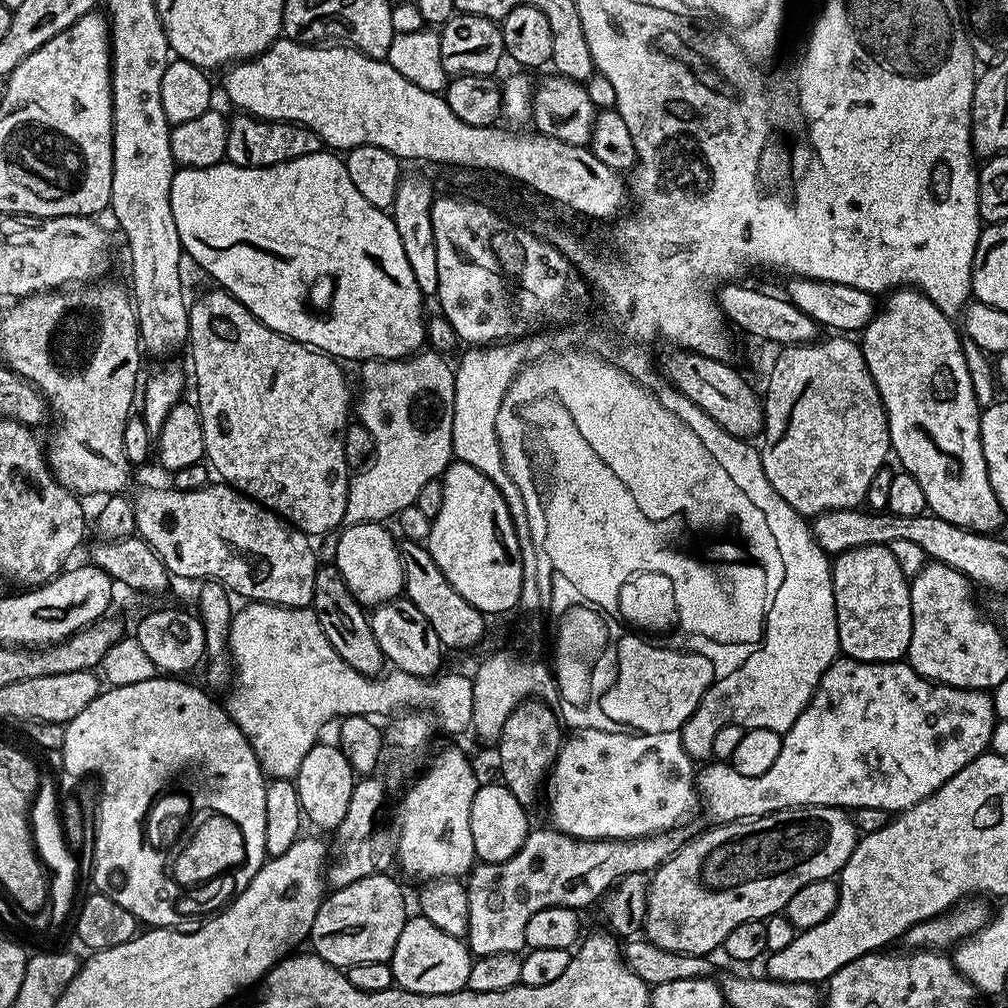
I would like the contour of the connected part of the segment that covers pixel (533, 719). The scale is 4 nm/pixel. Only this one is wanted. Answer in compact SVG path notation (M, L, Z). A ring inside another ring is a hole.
M523 700L522 703L506 718L502 734L498 741L500 747L499 779L525 806L532 806L536 799L541 799L542 789L552 770L552 763L558 758L562 743L562 720L557 709L545 700Z

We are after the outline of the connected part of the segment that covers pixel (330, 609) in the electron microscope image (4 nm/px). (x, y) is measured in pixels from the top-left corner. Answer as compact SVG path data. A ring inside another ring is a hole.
M335 563L317 567L314 574L314 594L312 595L312 609L318 614L318 626L322 626L322 634L330 638L330 646L338 650L342 662L346 662L358 674L375 678L385 671L386 661L380 649L380 640L374 638L372 621L364 605L350 594L350 586L342 578L342 574L336 569Z

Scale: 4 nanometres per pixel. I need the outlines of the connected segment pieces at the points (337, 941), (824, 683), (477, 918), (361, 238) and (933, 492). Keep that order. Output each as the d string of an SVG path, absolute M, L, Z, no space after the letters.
M392 874L362 878L345 888L329 891L321 900L310 933L311 951L341 970L358 962L388 962L394 954L398 934L402 934L402 926L409 919L404 892Z
M837 658L818 682L816 692L812 695L812 700L806 706L806 710L802 710L802 714L798 716L798 722L794 722L794 726L790 726L790 730L783 733L782 750L778 750L778 758L775 760L774 766L770 766L770 770L766 770L766 774L758 774L758 778L746 778L735 772L731 763L708 762L699 769L696 777L696 790L702 801L702 808L704 804L713 825L747 822L755 820L757 816L769 816L775 812L781 812L783 808L855 810L862 806L874 806L886 810L889 814L899 814L905 812L910 806L922 802L930 794L934 794L934 790L938 790L946 782L950 782L950 778L954 778L954 774L958 774L958 770L962 770L970 762L974 762L974 758L985 755L992 742L992 732L996 729L996 721L996 711L992 705L991 695L987 691L979 688L955 688L949 684L935 684L932 680L919 676L906 662L871 664L861 660Z
M551 826L533 827L514 858L497 864L477 863L466 877L470 898L466 943L473 957L523 953L526 922L538 910L550 906L585 910L596 899L597 903L620 877L655 872L679 850L682 837L678 833L660 832L657 836L643 836L641 840L575 840Z
M328 150L306 154L290 162L275 164L269 168L239 168L221 162L209 168L180 168L172 176L170 186L170 210L174 210L174 226L178 226L181 249L201 268L217 280L223 291L229 292L254 318L258 318L280 336L297 340L299 344L316 349L317 352L331 356L337 361L357 360L402 360L423 349L426 344L426 297L421 292L414 274L410 271L410 261L402 251L402 238L395 222L385 209L370 206L362 194L358 194L343 159Z
M897 288L885 300L858 343L884 403L891 451L900 459L899 467L922 486L931 515L969 532L999 533L1006 514L990 486L982 454L982 408L976 405L961 333L917 289Z

